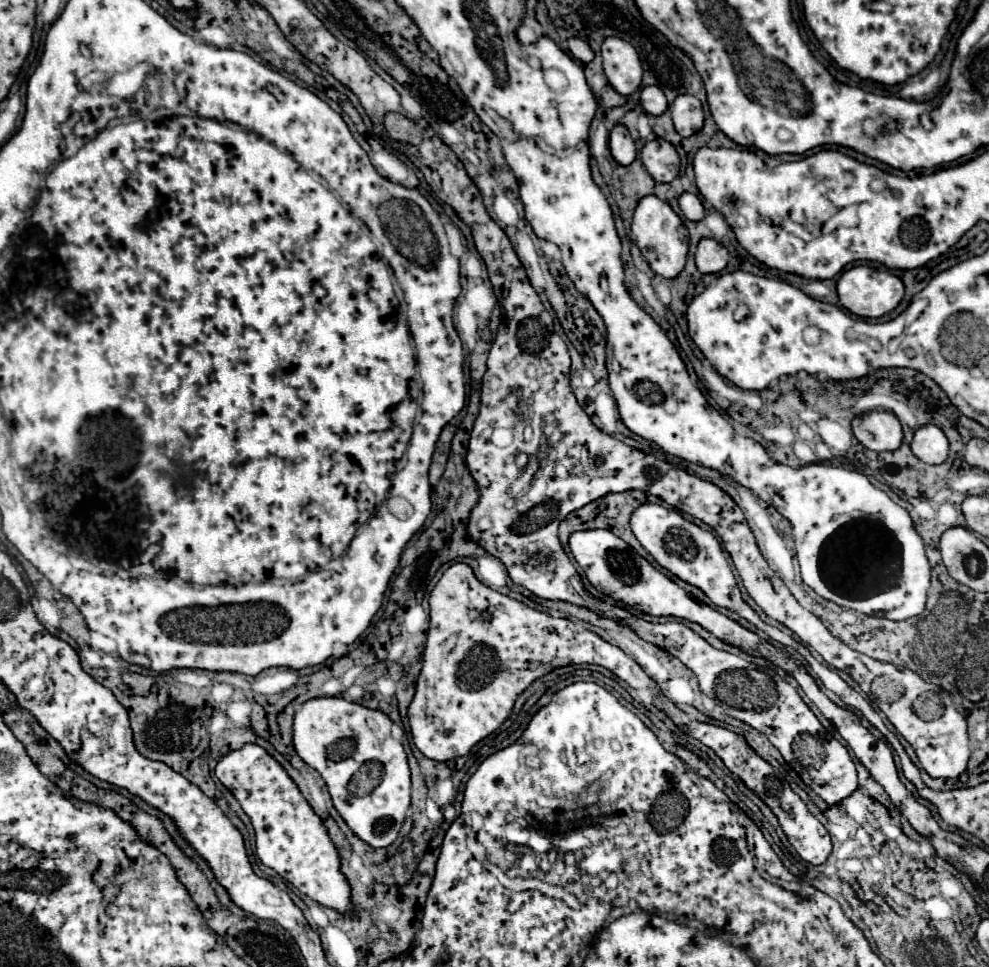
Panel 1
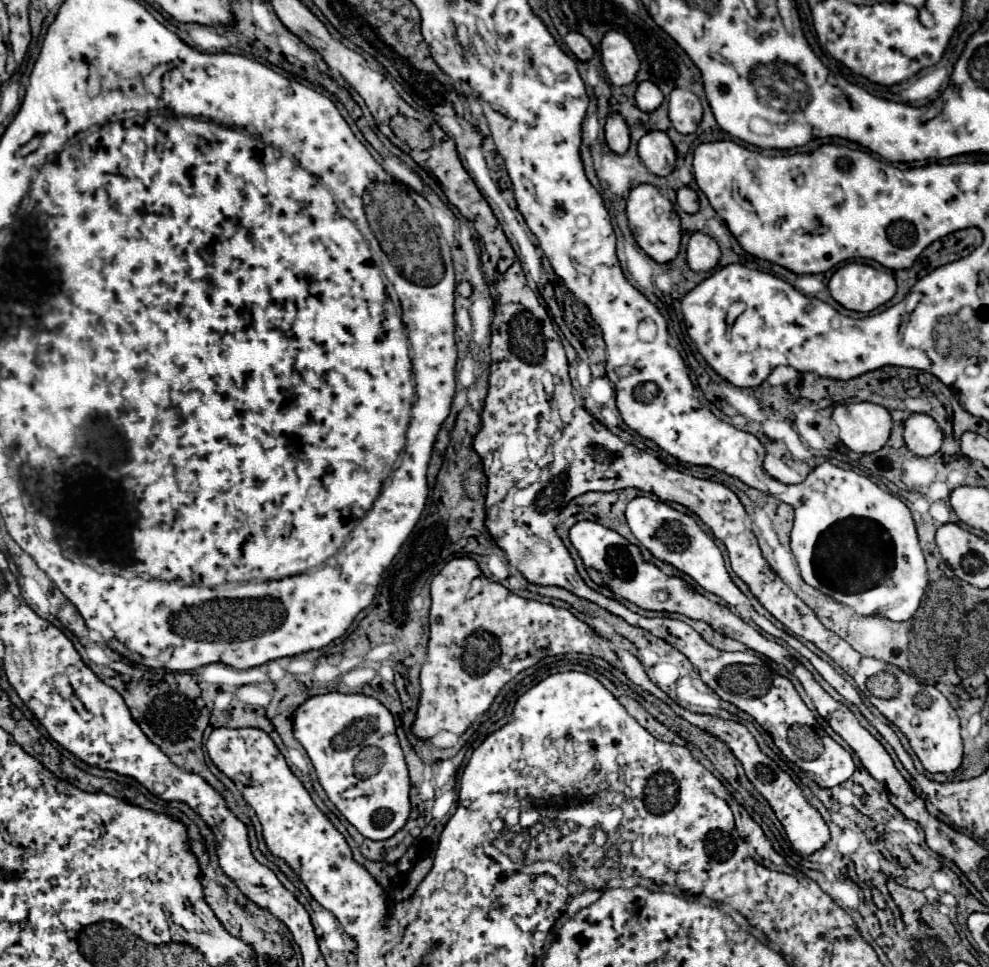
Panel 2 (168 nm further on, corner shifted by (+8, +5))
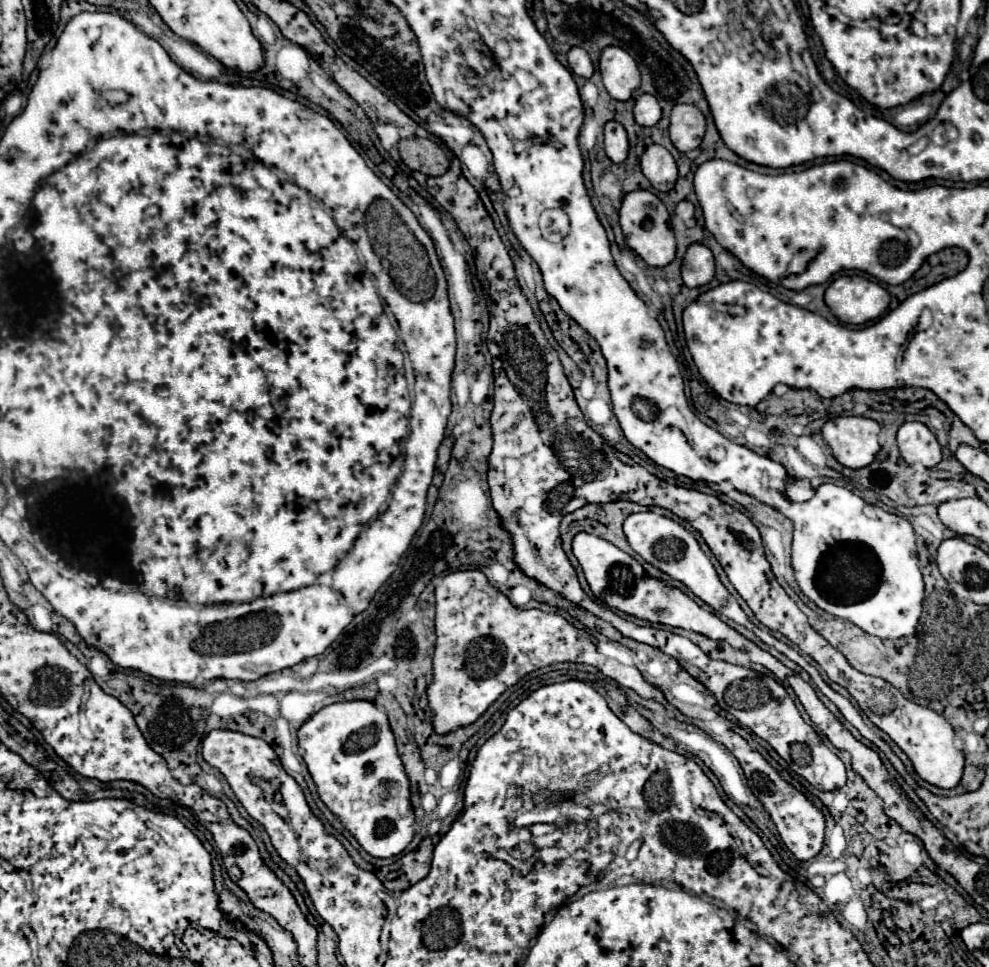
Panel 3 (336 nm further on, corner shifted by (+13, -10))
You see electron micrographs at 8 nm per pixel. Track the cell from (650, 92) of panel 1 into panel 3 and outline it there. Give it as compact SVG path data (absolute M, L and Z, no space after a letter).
M641 95L635 103L635 121L643 127L653 127L661 119L661 107L653 95Z

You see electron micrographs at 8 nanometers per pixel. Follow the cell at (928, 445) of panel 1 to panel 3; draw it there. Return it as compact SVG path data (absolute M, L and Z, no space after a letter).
M903 423L897 431L897 445L901 457L909 465L921 463L925 467L935 467L941 461L941 447L937 437L925 423Z

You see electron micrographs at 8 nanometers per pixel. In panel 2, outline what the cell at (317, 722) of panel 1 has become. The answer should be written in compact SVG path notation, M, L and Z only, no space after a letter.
M340 692L312 696L294 712L294 738L310 756L318 780L332 804L364 838L386 840L404 826L410 814L408 768L402 756L402 748L398 744L394 718L376 698Z

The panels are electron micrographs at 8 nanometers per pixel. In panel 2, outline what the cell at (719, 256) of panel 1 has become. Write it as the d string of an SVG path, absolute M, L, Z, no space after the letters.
M696 232L696 234L690 236L686 254L688 254L686 256L688 266L694 272L712 270L720 260L720 248L718 248L716 240L712 236L708 236L708 234L702 234L702 232Z

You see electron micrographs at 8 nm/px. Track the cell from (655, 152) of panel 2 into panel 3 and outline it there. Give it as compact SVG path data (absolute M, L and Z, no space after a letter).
M663 145L647 147L641 157L641 169L651 185L661 193L671 191L677 181L677 163Z

